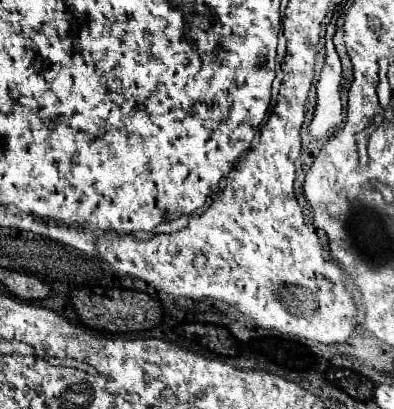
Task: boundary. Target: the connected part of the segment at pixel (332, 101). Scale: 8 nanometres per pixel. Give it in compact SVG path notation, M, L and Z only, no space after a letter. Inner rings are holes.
M327 26L327 56L325 56L325 66L321 70L321 80L317 84L317 106L315 106L315 116L309 124L309 134L313 138L325 138L331 136L339 124L343 122L343 112L341 112L341 62L333 46L333 34L335 26Z

